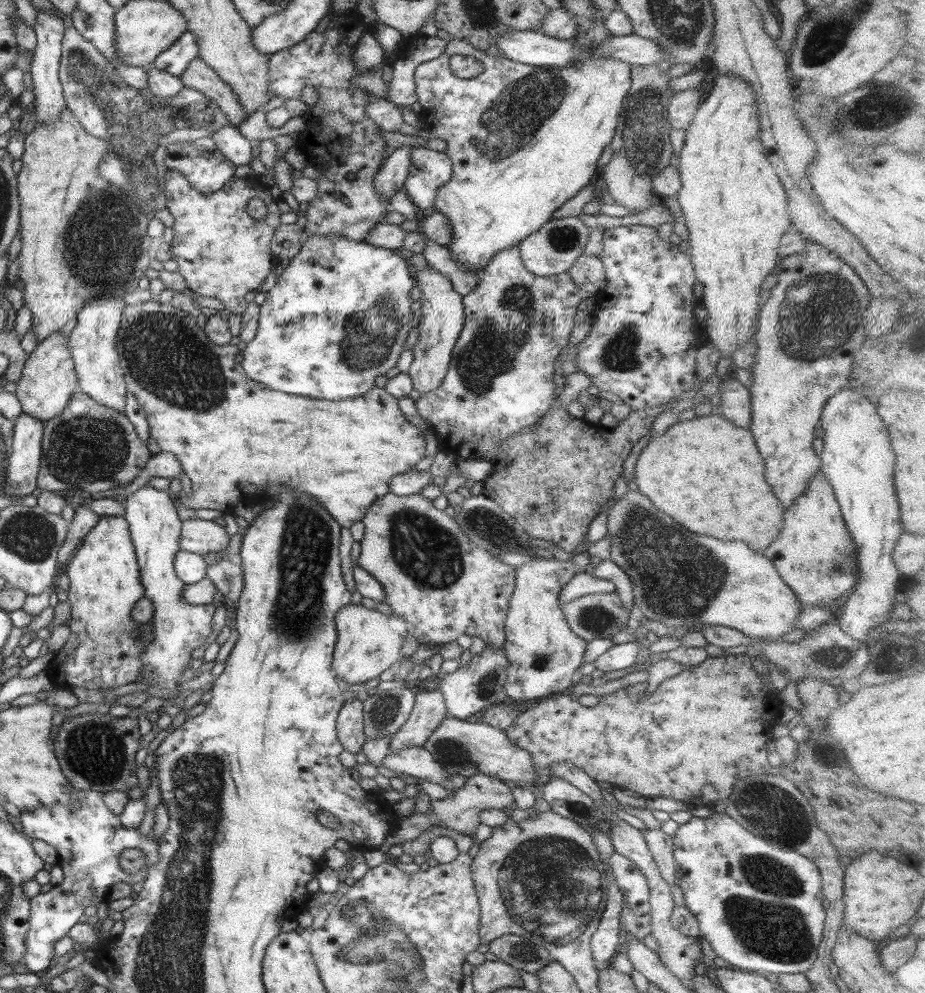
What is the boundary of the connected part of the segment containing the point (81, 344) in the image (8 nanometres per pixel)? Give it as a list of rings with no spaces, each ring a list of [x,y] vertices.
[[[94,298],[78,311],[76,326],[68,338],[68,351],[72,354],[79,390],[88,394],[96,404],[108,406],[124,413],[126,406],[126,378],[116,351],[116,336],[122,326],[122,313],[126,300],[119,298]]]

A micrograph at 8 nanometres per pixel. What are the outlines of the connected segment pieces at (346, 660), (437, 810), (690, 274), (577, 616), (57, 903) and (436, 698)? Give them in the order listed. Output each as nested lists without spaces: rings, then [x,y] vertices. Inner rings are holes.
[[[350,603],[334,616],[338,638],[336,640],[332,668],[336,676],[348,685],[365,683],[380,677],[394,662],[402,658],[400,650],[405,637],[394,632],[389,625],[389,616],[380,609],[369,609],[361,603]]]
[[[479,774],[468,777],[465,784],[454,792],[455,795],[443,799],[431,801],[432,812],[428,812],[428,817],[434,827],[449,829],[450,831],[461,833],[463,836],[474,837],[475,831],[480,823],[480,814],[486,809],[503,810],[506,806],[514,804],[512,789],[498,777]]]
[[[646,225],[640,226],[618,226],[618,228],[610,228],[604,230],[604,250],[601,254],[601,262],[604,266],[606,287],[599,290],[596,296],[596,305],[592,314],[594,320],[588,337],[578,346],[578,357],[576,357],[576,376],[579,372],[586,372],[590,375],[590,384],[596,386],[600,391],[612,392],[622,399],[632,411],[638,409],[647,409],[650,407],[664,405],[676,399],[676,396],[682,395],[686,391],[690,391],[694,387],[694,383],[698,381],[698,362],[697,353],[700,349],[700,340],[696,336],[696,318],[692,311],[699,304],[698,298],[694,296],[692,288],[696,282],[694,264],[691,257],[686,255],[685,251],[680,250],[679,246],[672,242],[663,242],[657,228],[649,228]]]
[[[593,593],[578,597],[576,600],[561,605],[572,632],[586,642],[594,638],[612,639],[618,632],[626,634],[630,611],[624,608],[624,602],[617,593]]]
[[[72,788],[72,797],[74,802],[72,804],[56,804],[50,808],[40,808],[35,812],[24,812],[18,817],[24,827],[24,834],[30,839],[38,838],[46,844],[51,844],[56,848],[59,856],[58,865],[63,870],[64,880],[57,884],[52,890],[46,893],[40,893],[30,899],[30,929],[26,932],[26,954],[22,964],[26,964],[27,969],[34,973],[44,972],[52,968],[55,964],[54,943],[64,938],[69,932],[70,928],[78,924],[78,918],[84,914],[87,906],[96,906],[100,902],[108,902],[107,898],[110,894],[112,886],[118,882],[127,882],[134,884],[136,882],[143,882],[146,880],[148,869],[142,867],[136,874],[126,873],[124,869],[118,864],[120,854],[124,850],[130,848],[138,848],[142,850],[146,863],[148,865],[156,864],[159,861],[158,842],[153,834],[140,835],[138,829],[126,829],[122,827],[118,815],[110,813],[110,808],[104,804],[104,794],[96,792],[96,790],[76,790]]]
[[[440,690],[417,694],[410,718],[391,737],[389,751],[398,753],[414,746],[424,747],[428,738],[447,717],[445,699]]]

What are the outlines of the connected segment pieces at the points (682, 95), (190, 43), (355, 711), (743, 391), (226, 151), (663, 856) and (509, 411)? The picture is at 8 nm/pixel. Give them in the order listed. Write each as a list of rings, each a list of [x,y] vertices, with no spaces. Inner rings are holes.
[[[700,88],[674,93],[668,106],[671,129],[687,130],[701,104]]]
[[[187,30],[172,46],[161,52],[150,66],[179,77],[188,64],[198,56],[200,56],[198,40],[192,32]]]
[[[348,699],[337,717],[336,731],[343,750],[357,755],[363,751],[367,738],[364,733],[363,702]]]
[[[731,373],[719,386],[721,406],[718,412],[736,426],[748,429],[752,418],[752,403],[748,390]]]
[[[226,124],[226,126],[218,128],[218,132],[214,132],[211,136],[218,149],[222,151],[222,154],[230,162],[233,162],[236,167],[248,165],[253,160],[253,142],[244,138],[238,127],[232,124]]]
[[[661,829],[643,831],[643,836],[649,850],[660,869],[662,878],[672,885],[676,885],[676,862],[674,860],[673,838],[662,832]]]
[[[519,244],[497,253],[497,256],[481,272],[477,288],[463,298],[463,330],[453,349],[446,377],[444,377],[438,389],[434,389],[434,391],[429,393],[422,393],[420,399],[415,401],[418,414],[420,414],[426,423],[429,423],[430,427],[433,427],[436,433],[435,435],[439,441],[439,451],[444,452],[444,454],[453,454],[456,461],[460,459],[480,459],[484,458],[486,454],[492,454],[492,452],[494,452],[494,456],[496,457],[499,454],[497,448],[500,442],[505,441],[510,435],[514,435],[519,430],[522,430],[522,428],[533,426],[552,407],[554,389],[556,389],[556,386],[554,386],[556,359],[568,345],[571,330],[574,328],[575,318],[579,311],[578,306],[580,306],[585,296],[567,272],[555,275],[554,277],[540,277],[530,273],[520,259]]]

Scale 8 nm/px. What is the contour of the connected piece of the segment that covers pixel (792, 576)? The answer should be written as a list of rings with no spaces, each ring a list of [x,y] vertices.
[[[819,472],[809,480],[808,489],[794,500],[794,504],[784,512],[784,528],[780,536],[770,544],[764,556],[774,563],[774,567],[784,582],[793,590],[803,606],[827,606],[842,601],[858,583],[860,566],[858,566],[858,548],[854,538],[847,529],[840,505],[828,480]]]

